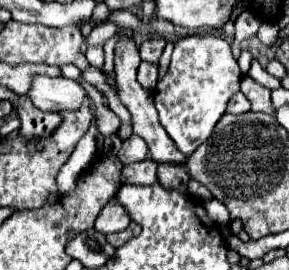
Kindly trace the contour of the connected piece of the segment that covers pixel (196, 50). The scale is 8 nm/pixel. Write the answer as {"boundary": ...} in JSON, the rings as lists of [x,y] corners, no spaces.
{"boundary":[[[194,33],[174,43],[172,61],[168,73],[158,81],[154,89],[154,105],[160,115],[160,123],[176,143],[178,151],[190,157],[198,145],[202,145],[218,119],[226,113],[228,99],[238,91],[242,73],[232,55],[230,43],[214,33]]]}

